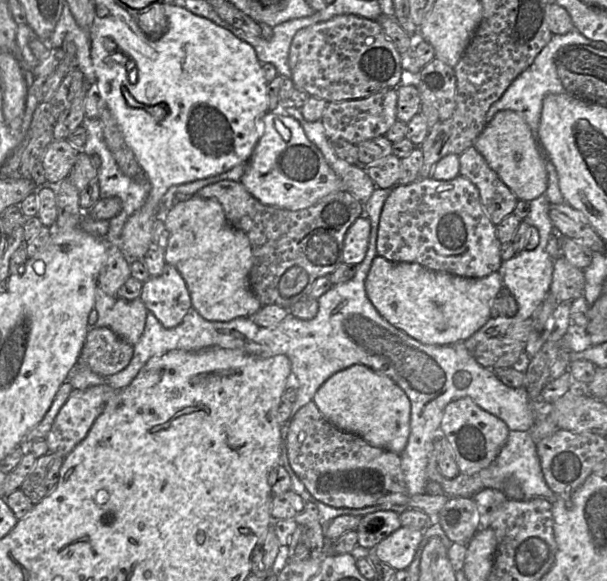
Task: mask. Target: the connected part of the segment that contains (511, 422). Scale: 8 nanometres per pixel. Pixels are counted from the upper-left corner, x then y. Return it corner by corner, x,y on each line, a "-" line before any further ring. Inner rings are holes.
281,102
273,111
288,115
302,126
306,137
321,152
326,163
341,180
345,191
351,193
368,213
370,237
368,250
363,261
357,265
352,279
333,285
318,299
318,312
309,320
302,320
288,314
275,326
257,325
250,317
238,317
228,322
208,321
194,308
191,308
183,321
176,327
167,329
148,310
143,335
133,345
134,353
128,366
122,371
102,377
95,374
84,363
78,362
69,373
73,389
87,389
97,385
108,385
113,390
128,386
138,375
147,361
172,350
198,351
209,346
241,350
251,356
267,358
285,355
291,363
291,371
298,381
297,398
291,407
290,416
295,417
301,407
312,401
317,390
332,375
352,365
365,365
375,372
392,379
407,395
411,404
410,433
407,444
400,454
401,467
410,495
426,493
429,479
426,473
430,445
438,437
445,407
452,401
470,397
481,409
498,417
510,430
505,445
495,460
479,471
484,488
502,491
503,484
515,480
522,488
525,498
549,498
556,496
547,485
540,466
536,444
528,430
542,413
550,413
551,405
543,401
532,402
524,387
510,388
504,385
494,370
481,366
474,358
476,345
488,338
502,335
510,326
531,318
549,293
554,269
554,260
546,252
550,236
556,232
549,217
551,203
546,196
529,202
527,221
539,232
539,244
533,250
523,250
509,260
503,261
500,268
504,288
514,297
517,313
512,316
490,318
470,338
449,345
423,344
386,321
369,300
365,290
365,280
374,258
377,256
376,241
380,214
392,188
377,188
366,173
367,166
350,165
335,153
332,142
326,136
320,120
307,121
300,109

